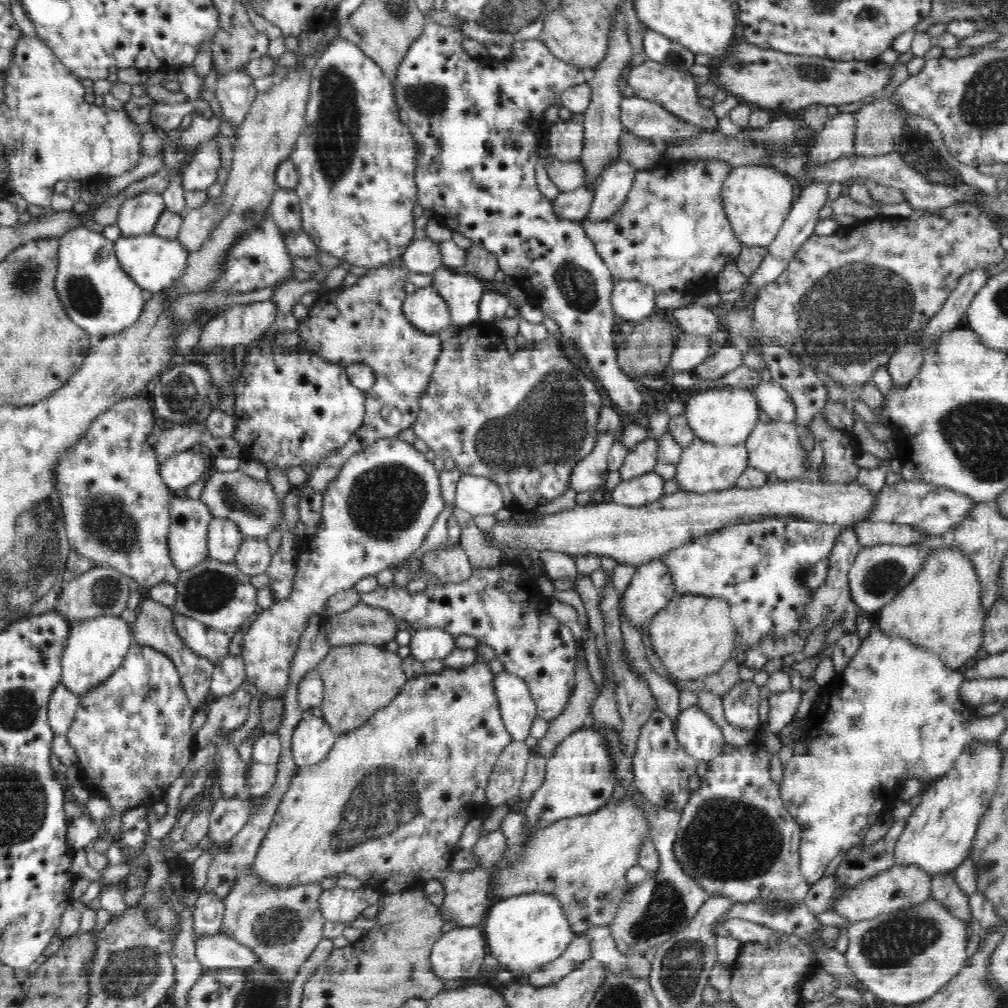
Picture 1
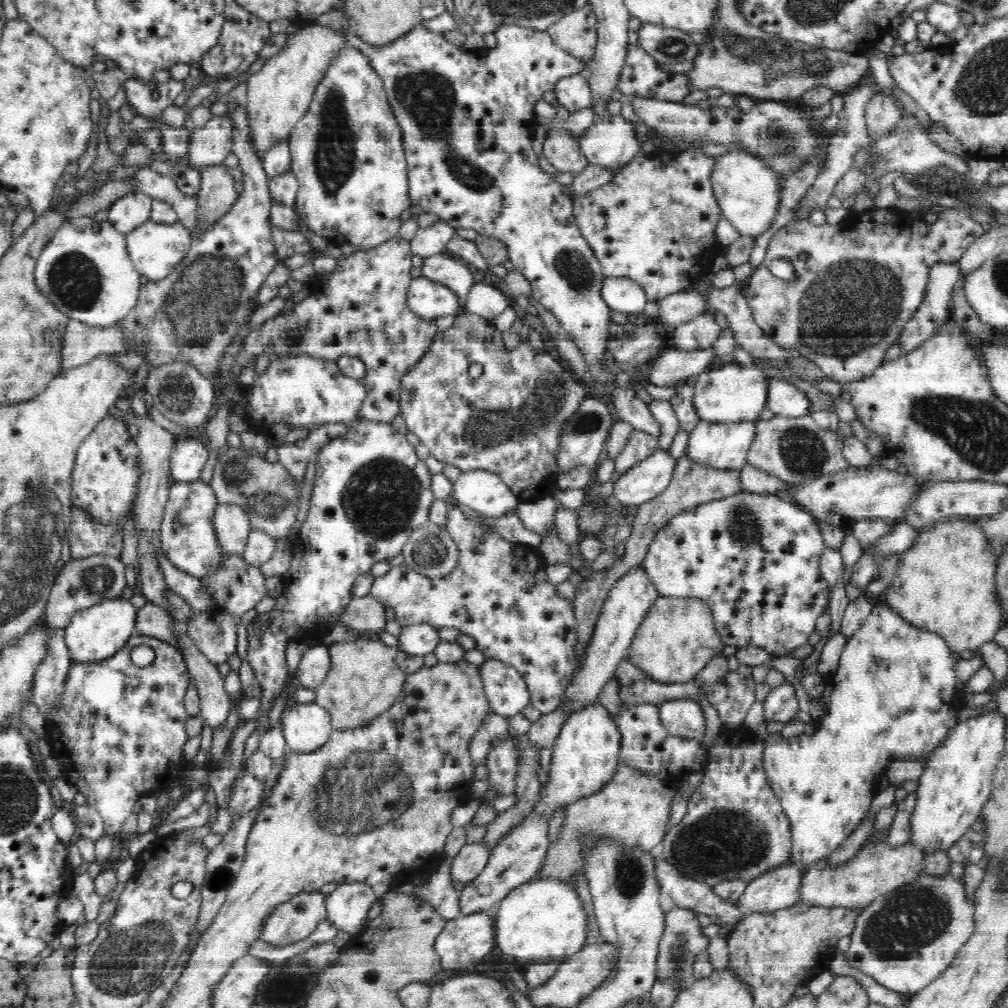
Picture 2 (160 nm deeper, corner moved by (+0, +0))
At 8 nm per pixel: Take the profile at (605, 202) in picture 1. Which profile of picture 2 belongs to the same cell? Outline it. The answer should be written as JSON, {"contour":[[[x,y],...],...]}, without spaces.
{"contour":[[[604,115],[594,121],[580,138],[580,151],[588,164],[614,169],[614,174],[641,152],[634,125],[622,115]]]}

